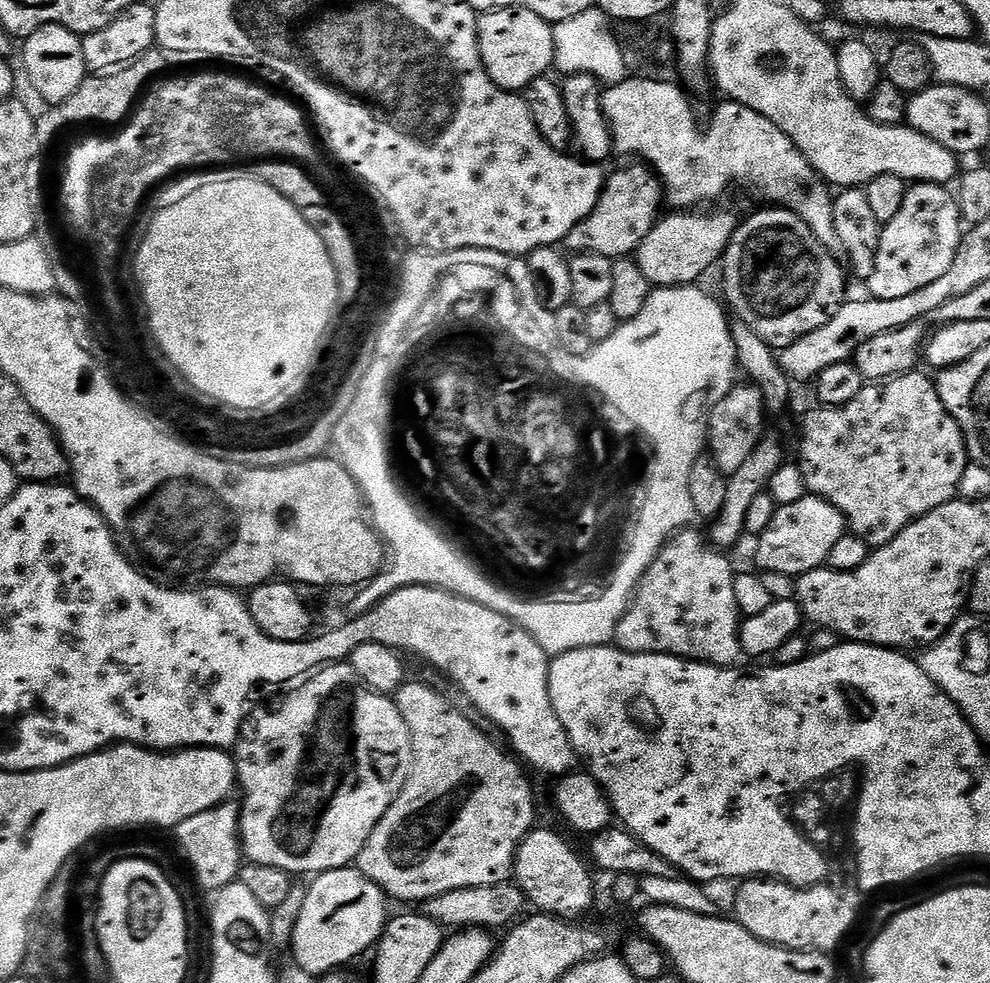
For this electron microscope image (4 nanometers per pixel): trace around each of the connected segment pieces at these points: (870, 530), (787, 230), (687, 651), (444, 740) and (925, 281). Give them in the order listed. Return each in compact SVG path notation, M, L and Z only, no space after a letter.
M913 370L907 372L905 376L893 376L891 380L869 383L853 400L839 404L836 408L816 406L804 424L804 441L800 444L798 463L805 489L811 495L822 497L823 500L830 502L839 510L844 515L847 531L851 535L862 538L862 542L866 542L869 549L872 550L886 546L891 540L898 538L898 534L902 534L902 530L906 530L906 526L910 526L926 514L930 514L930 510L938 510L938 506L957 499L958 482L962 482L962 470L966 470L966 466L970 463L968 447L964 441L962 430L958 426L958 422L954 422L950 410L946 410L946 406L942 406L942 398L936 389L935 379L931 375L928 377L927 371L924 371L925 373L920 371Z
M764 206L761 212L756 212L748 221L741 223L737 227L736 232L730 238L727 250L724 251L724 259L722 261L722 269L724 268L724 296L723 299L730 305L731 311L742 322L746 322L746 326L750 326L750 330L754 330L754 334L758 334L758 338L762 338L762 342L766 342L774 350L779 350L790 346L794 342L798 342L798 338L802 338L806 334L810 334L810 330L818 330L818 326L826 326L826 322L830 322L830 318L834 318L834 314L840 307L846 303L846 295L844 296L844 272L846 276L846 268L841 261L832 257L830 250L826 250L826 246L822 246L822 242L818 242L818 238L814 238L814 234L810 230L810 226L806 226L806 222L802 222L802 218L798 218L798 214L794 214L789 208L779 206Z
M681 530L664 543L664 549L636 583L636 590L628 609L616 627L615 643L624 652L657 652L667 656L682 656L685 660L697 660L700 664L713 664L719 668L739 665L740 625L742 617L738 602L734 602L734 582L737 573L723 551L712 547L700 532Z
M405 682L394 693L394 699L410 730L412 773L360 851L360 872L393 901L423 902L450 890L509 883L514 876L516 851L537 823L529 773L519 759L513 758L507 751L504 753L482 729L467 720L430 685Z
M913 183L906 194L906 202L902 202L902 210L898 210L895 218L880 229L878 244L878 262L874 266L874 274L866 282L867 295L873 300L882 298L902 298L905 294L914 294L914 290L922 290L922 286L930 286L930 282L942 278L946 270L950 270L950 262L960 249L962 239L962 217L956 197L942 184Z

